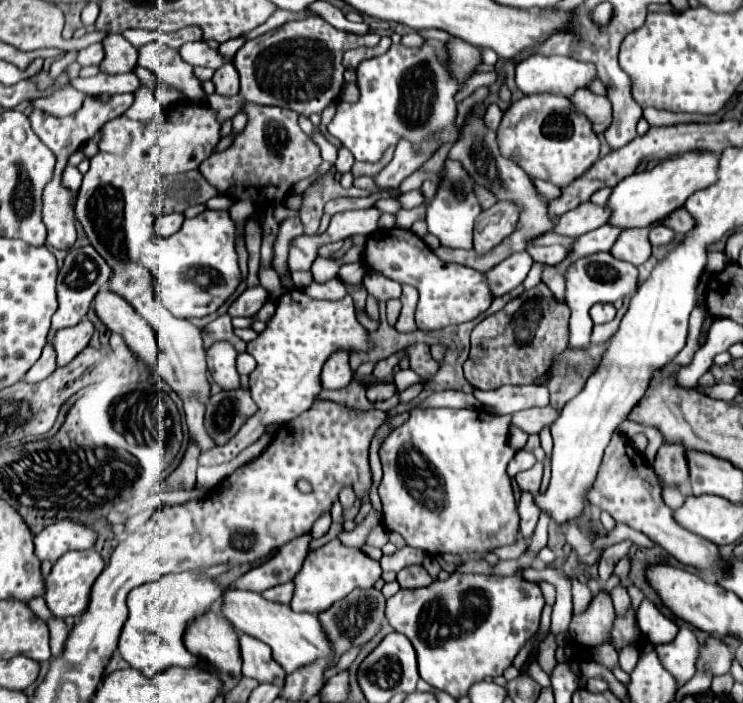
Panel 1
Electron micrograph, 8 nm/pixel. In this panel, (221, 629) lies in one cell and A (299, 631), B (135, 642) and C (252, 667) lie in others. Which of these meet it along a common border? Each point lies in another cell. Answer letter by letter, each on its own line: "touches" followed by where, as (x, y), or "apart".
A: touches (227, 619)
B: touches (185, 629)
C: touches (240, 653)

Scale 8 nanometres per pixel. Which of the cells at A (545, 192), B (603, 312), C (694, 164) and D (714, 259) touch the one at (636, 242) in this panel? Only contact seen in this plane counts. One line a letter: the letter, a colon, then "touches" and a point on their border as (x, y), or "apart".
A: apart
B: apart
C: touches (637, 227)
D: apart

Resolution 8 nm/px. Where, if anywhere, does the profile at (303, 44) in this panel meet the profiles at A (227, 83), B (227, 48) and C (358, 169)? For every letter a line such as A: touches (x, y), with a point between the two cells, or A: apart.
A: touches (239, 84)
B: touches (239, 48)
C: apart

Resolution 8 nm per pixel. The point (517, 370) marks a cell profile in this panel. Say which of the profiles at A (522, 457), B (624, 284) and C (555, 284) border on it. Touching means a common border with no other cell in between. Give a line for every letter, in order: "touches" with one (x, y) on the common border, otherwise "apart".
A: apart
B: touches (568, 321)
C: touches (551, 291)

